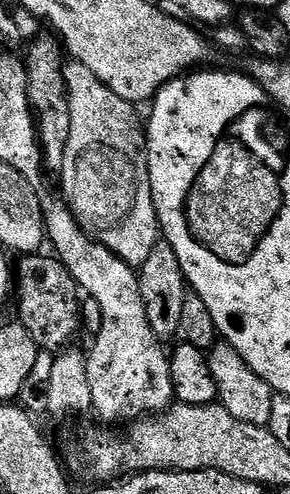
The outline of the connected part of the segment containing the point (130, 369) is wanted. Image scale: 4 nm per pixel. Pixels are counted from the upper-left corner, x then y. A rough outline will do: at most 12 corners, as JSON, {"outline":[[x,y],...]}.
{"outline":[[40,194],[48,244],[102,326],[92,412],[132,423],[175,401],[134,266]]}

